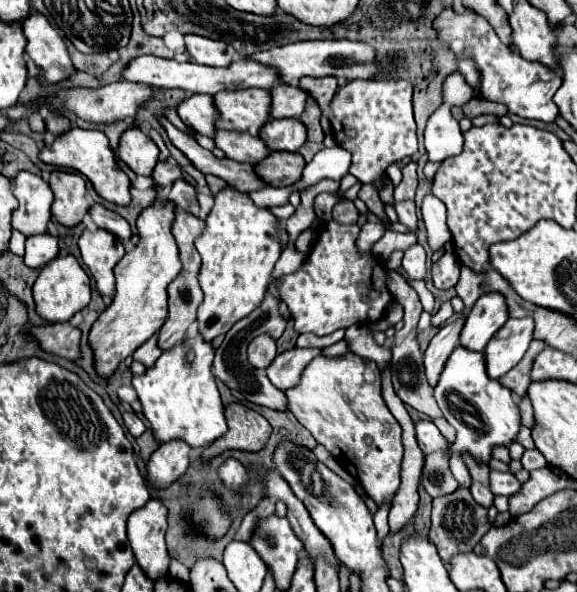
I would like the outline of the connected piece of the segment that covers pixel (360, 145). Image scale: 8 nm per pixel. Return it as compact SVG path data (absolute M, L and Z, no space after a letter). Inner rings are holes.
M351 81L335 93L329 109L333 137L353 155L349 173L361 183L377 181L389 163L417 153L411 95L413 87L407 81Z

